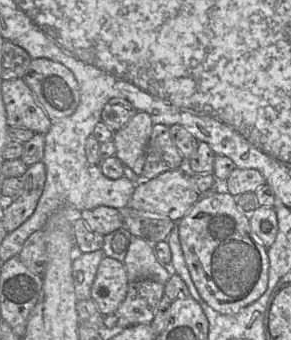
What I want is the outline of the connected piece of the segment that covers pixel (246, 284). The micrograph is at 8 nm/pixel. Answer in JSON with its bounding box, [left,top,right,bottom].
[178,192,269,314]

